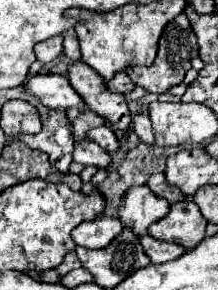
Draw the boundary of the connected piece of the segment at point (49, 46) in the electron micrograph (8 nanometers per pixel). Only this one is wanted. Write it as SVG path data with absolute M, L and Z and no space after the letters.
M56 36L56 38L50 38L50 40L44 40L44 42L36 44L36 58L42 64L52 62L60 54L62 54L62 36Z

